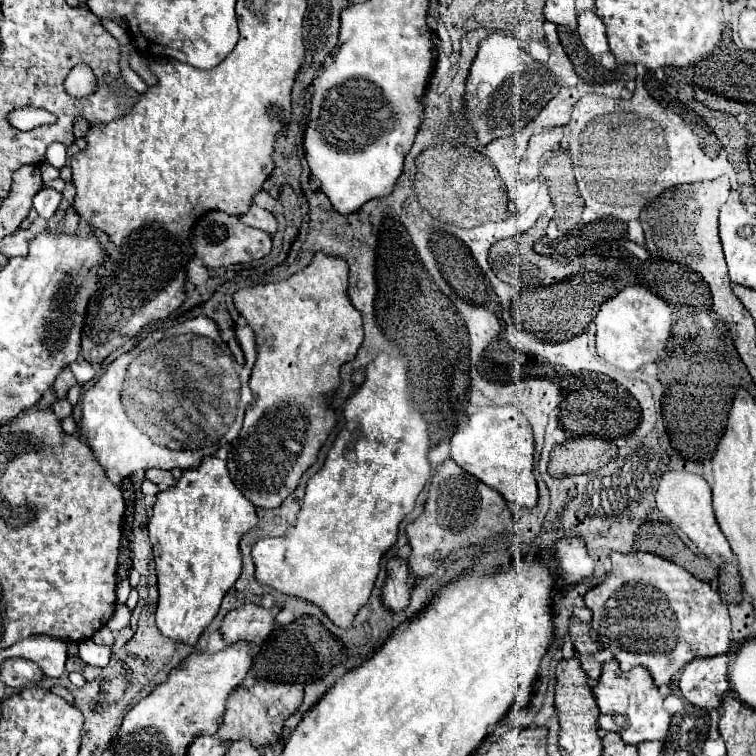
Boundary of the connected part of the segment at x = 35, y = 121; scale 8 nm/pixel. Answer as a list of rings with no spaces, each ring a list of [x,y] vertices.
[[[18,108],[10,114],[10,124],[20,130],[32,130],[42,124],[52,124],[52,120],[54,116],[50,112],[38,108]]]

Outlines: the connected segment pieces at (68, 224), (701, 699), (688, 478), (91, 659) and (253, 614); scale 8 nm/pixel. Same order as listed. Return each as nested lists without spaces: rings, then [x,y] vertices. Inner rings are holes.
[[[70,204],[68,210],[66,210],[66,216],[64,216],[64,220],[58,224],[58,228],[60,228],[60,230],[66,230],[66,232],[74,232],[74,230],[78,230],[78,224],[80,224],[78,212],[76,212],[74,206]]]
[[[726,654],[722,656],[710,656],[710,658],[696,658],[692,660],[684,670],[682,670],[682,676],[680,676],[680,692],[682,696],[698,706],[698,708],[718,708],[720,706],[720,700],[722,700],[722,694],[730,688],[728,684],[728,666],[730,666],[730,658]]]
[[[666,472],[660,480],[658,492],[656,492],[656,506],[658,510],[670,520],[674,522],[698,548],[700,552],[704,552],[708,558],[712,556],[720,556],[726,560],[734,560],[732,558],[732,550],[728,546],[726,536],[722,534],[722,530],[718,528],[718,522],[714,518],[714,510],[712,510],[712,490],[708,486],[708,482],[698,476],[698,474],[690,474],[690,472]]]
[[[88,640],[80,642],[80,656],[86,664],[92,664],[92,666],[100,666],[104,668],[112,656],[112,646],[96,646],[92,644],[88,648]]]
[[[246,604],[246,606],[240,606],[238,610],[232,610],[230,614],[226,614],[220,628],[226,644],[234,644],[240,640],[262,644],[274,630],[276,616],[280,610],[282,610],[282,604],[276,604],[272,608]]]

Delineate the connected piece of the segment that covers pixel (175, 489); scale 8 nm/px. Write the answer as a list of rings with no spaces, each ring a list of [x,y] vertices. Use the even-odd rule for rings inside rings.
[[[206,456],[198,470],[192,470],[192,468],[186,470],[174,486],[160,492],[156,496],[156,504],[152,510],[154,514],[148,522],[148,532],[154,548],[154,562],[156,562],[158,590],[160,590],[156,624],[166,638],[194,646],[200,634],[204,632],[204,628],[218,614],[222,598],[240,576],[238,542],[250,528],[256,526],[258,522],[256,508],[252,506],[250,500],[244,498],[240,490],[236,490],[228,474],[226,462],[220,460],[218,456]]]

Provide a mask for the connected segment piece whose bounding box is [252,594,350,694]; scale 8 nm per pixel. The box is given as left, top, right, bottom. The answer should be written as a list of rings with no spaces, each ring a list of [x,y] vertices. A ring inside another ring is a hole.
[[[282,594],[282,602],[296,614],[296,620],[274,630],[274,634],[260,646],[260,652],[254,656],[252,670],[258,678],[300,682],[306,690],[324,694],[332,686],[326,684],[326,678],[338,678],[348,672],[346,662],[350,662],[350,646],[346,646],[346,630],[342,630],[342,638],[338,638],[338,626],[334,626],[316,604],[288,594]]]

